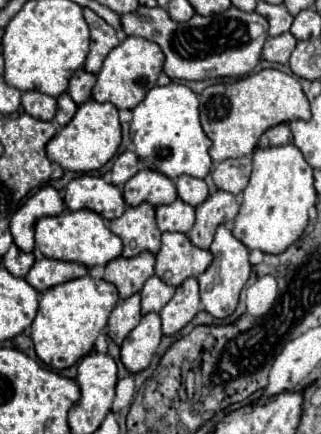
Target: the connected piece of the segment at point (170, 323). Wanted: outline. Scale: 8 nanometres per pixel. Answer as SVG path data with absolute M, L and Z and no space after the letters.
M192 277L192 279L186 279L176 289L176 295L158 313L162 319L162 333L164 335L178 333L184 325L188 325L194 319L198 311L200 311L198 281Z

